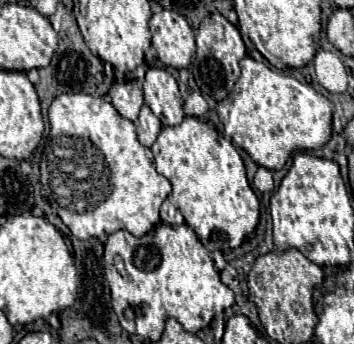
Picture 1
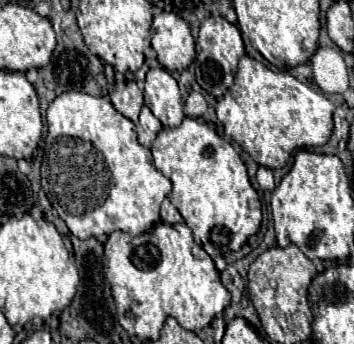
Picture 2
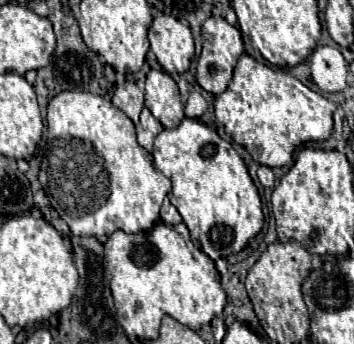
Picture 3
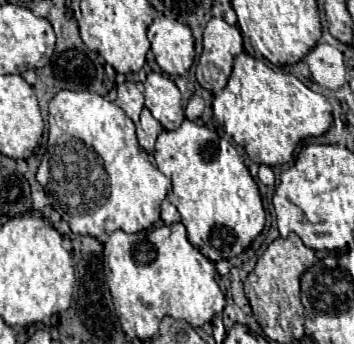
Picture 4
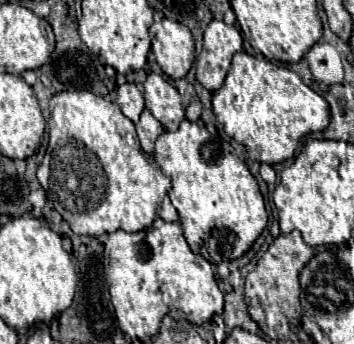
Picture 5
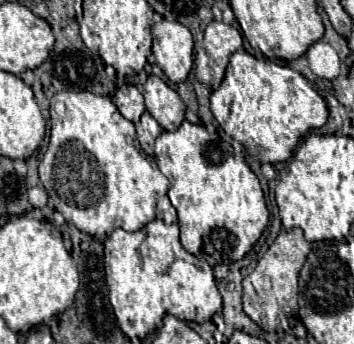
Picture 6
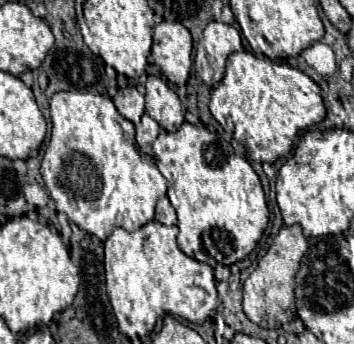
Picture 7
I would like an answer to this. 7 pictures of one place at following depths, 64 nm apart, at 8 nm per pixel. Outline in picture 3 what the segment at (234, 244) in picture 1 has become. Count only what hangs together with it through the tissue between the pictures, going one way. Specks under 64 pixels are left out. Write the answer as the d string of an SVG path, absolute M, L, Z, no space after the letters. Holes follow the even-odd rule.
M184 118L178 128L162 130L160 136L156 136L152 156L154 156L156 168L172 180L172 192L168 196L170 196L170 202L178 208L184 224L188 226L192 242L200 244L202 252L206 252L212 260L228 258L230 254L240 252L248 244L248 240L262 230L264 214L262 214L262 202L258 198L258 190L240 154L234 150L230 142L222 140L216 130L208 128L206 124L198 120Z

